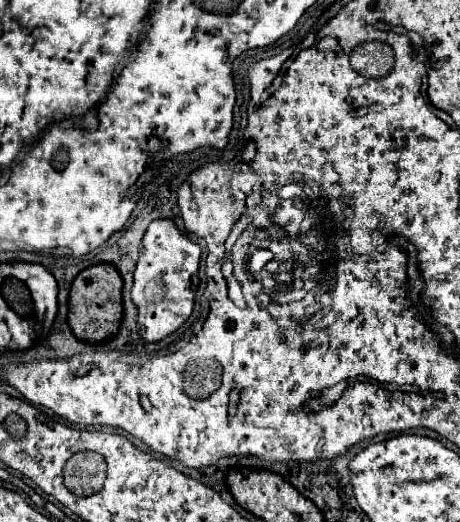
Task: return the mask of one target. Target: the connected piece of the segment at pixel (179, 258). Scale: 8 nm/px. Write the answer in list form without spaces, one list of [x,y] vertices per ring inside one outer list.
[[[155,219],[149,223],[141,241],[131,287],[131,301],[137,305],[139,335],[145,341],[161,341],[189,319],[199,281],[199,259],[199,245],[189,241],[171,219]]]

